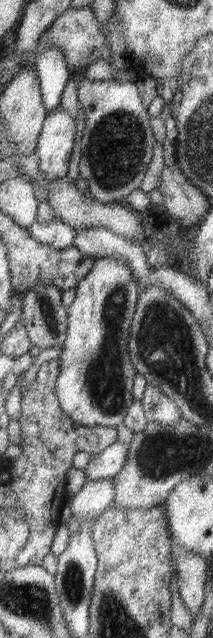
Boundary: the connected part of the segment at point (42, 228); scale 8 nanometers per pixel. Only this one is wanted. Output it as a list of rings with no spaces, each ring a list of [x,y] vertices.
[[[62,219],[47,221],[47,223],[41,223],[37,220],[29,228],[29,231],[39,243],[45,243],[45,245],[51,245],[57,249],[75,246],[75,237],[79,232]]]

